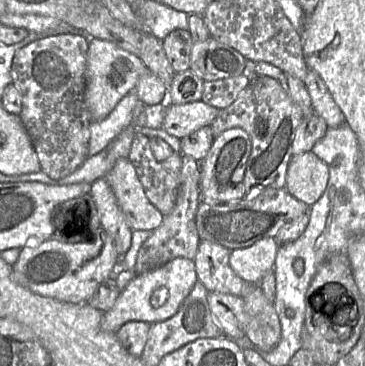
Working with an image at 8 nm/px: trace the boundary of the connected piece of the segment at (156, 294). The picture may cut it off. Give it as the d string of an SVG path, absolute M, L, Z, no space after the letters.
M182 257L174 258L159 267L137 275L121 290L113 307L103 313L101 329L116 333L123 324L129 321L153 324L166 320L178 311L197 281L194 261Z

